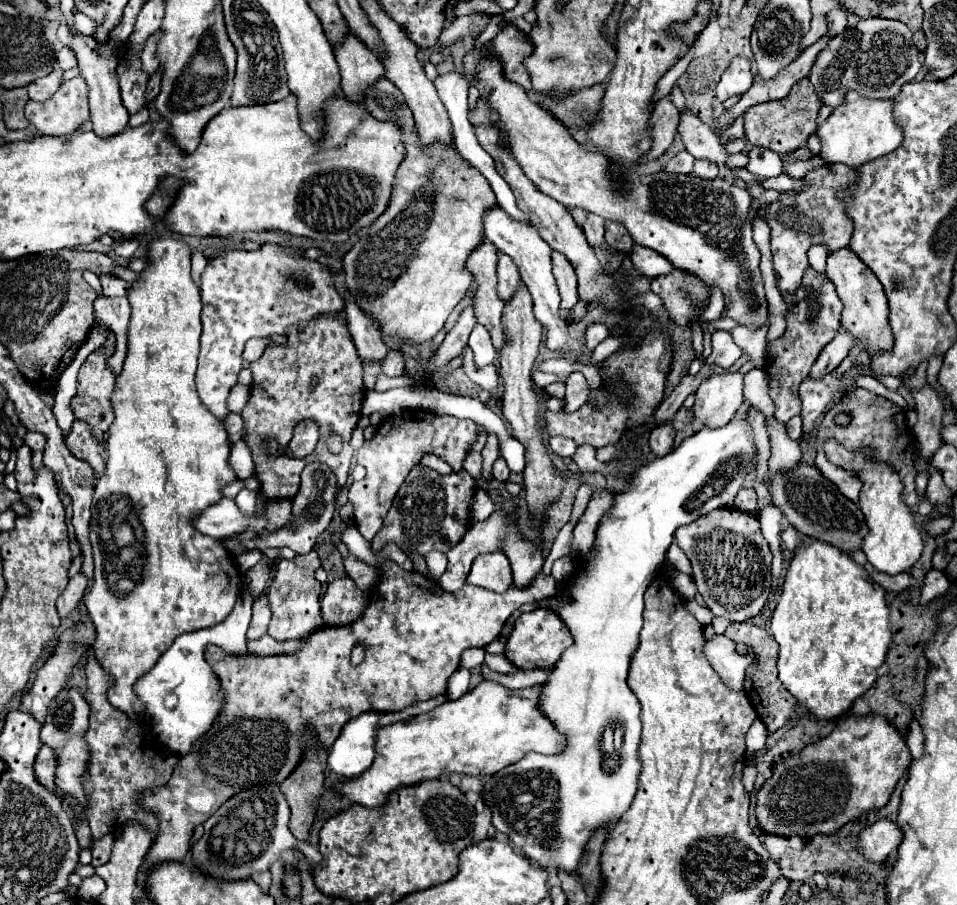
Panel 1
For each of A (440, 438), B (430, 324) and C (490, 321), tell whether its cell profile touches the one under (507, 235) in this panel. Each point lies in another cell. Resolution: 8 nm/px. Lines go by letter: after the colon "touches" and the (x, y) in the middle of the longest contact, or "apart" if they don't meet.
A: apart
B: touches (484, 219)
C: touches (492, 244)

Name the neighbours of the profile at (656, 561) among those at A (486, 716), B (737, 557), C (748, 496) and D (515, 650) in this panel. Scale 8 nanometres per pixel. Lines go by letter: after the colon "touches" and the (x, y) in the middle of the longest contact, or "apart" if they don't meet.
A: touches (537, 752)
B: touches (698, 518)
C: touches (736, 495)
D: touches (571, 635)

